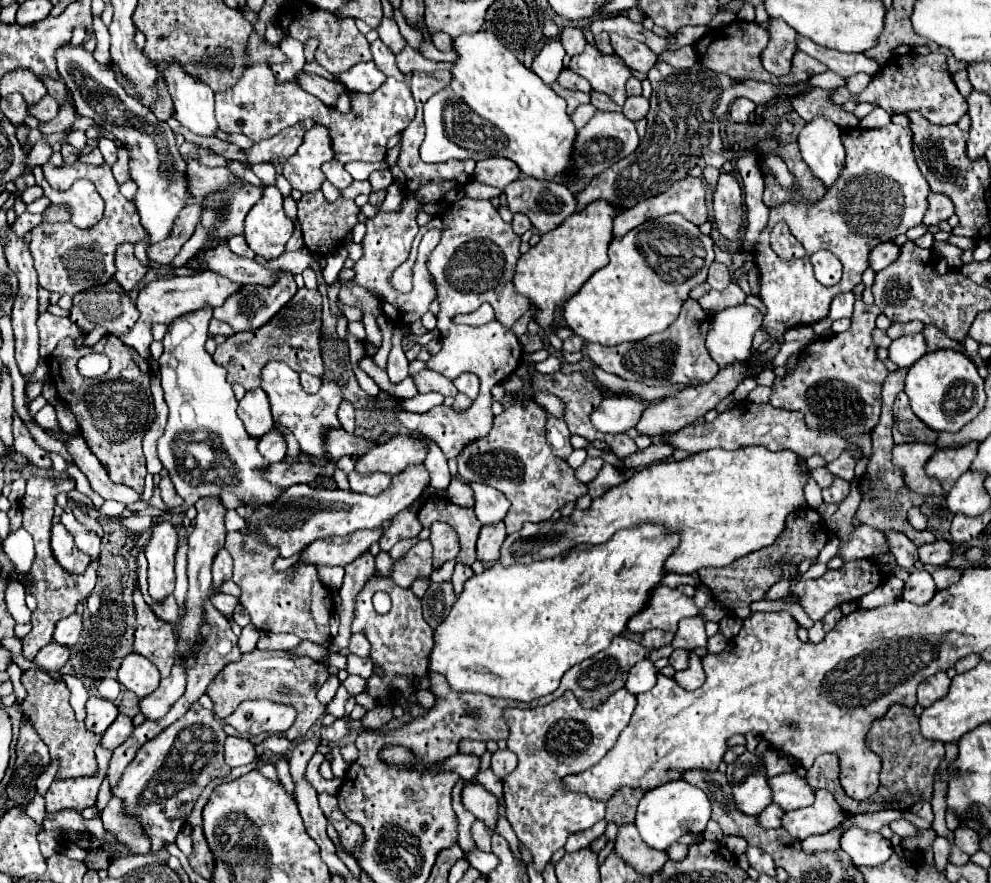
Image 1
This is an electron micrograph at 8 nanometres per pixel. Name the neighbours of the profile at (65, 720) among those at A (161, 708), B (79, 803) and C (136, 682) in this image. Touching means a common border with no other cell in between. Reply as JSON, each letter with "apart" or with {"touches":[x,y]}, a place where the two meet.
{"A":"apart","B":{"touches":[84,775]},"C":"apart"}

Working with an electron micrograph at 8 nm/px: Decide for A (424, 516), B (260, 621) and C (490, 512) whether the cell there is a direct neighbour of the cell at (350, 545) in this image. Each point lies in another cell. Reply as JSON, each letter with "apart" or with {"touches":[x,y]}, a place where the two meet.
{"A":"apart","B":{"touches":[308,563]},"C":"apart"}

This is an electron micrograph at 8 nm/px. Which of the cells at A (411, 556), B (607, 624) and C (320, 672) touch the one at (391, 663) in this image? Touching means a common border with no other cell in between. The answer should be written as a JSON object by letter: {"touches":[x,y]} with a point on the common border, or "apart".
{"A":{"touches":[397,584]},"B":{"touches":[430,651]},"C":"apart"}

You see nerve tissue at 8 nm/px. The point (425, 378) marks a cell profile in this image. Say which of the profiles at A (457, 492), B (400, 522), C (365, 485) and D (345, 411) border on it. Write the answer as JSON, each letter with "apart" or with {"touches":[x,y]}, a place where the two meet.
{"A":"apart","B":"apart","C":"apart","D":"apart"}

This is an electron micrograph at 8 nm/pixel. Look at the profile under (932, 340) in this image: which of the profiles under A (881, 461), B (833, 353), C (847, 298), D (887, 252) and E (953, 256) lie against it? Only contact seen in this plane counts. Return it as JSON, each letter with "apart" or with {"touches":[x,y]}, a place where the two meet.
{"A":"apart","B":"apart","C":"apart","D":"apart","E":"apart"}

